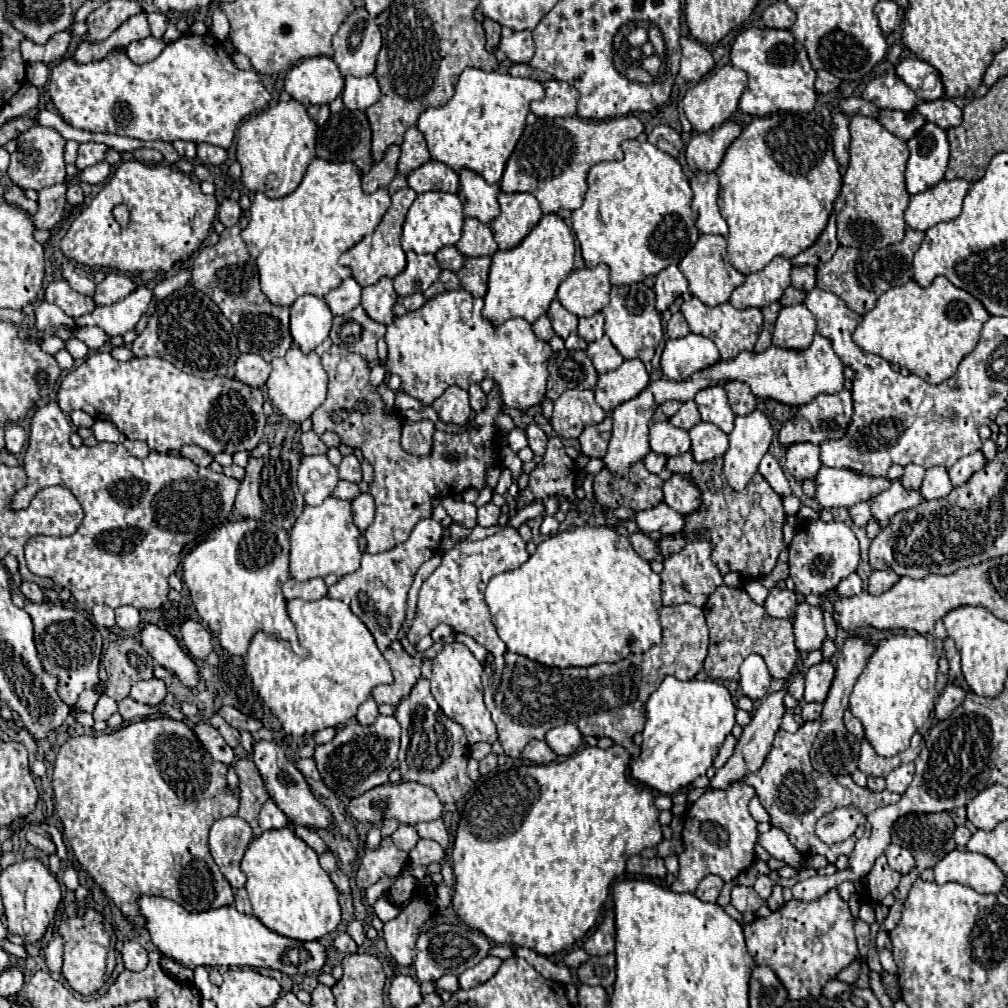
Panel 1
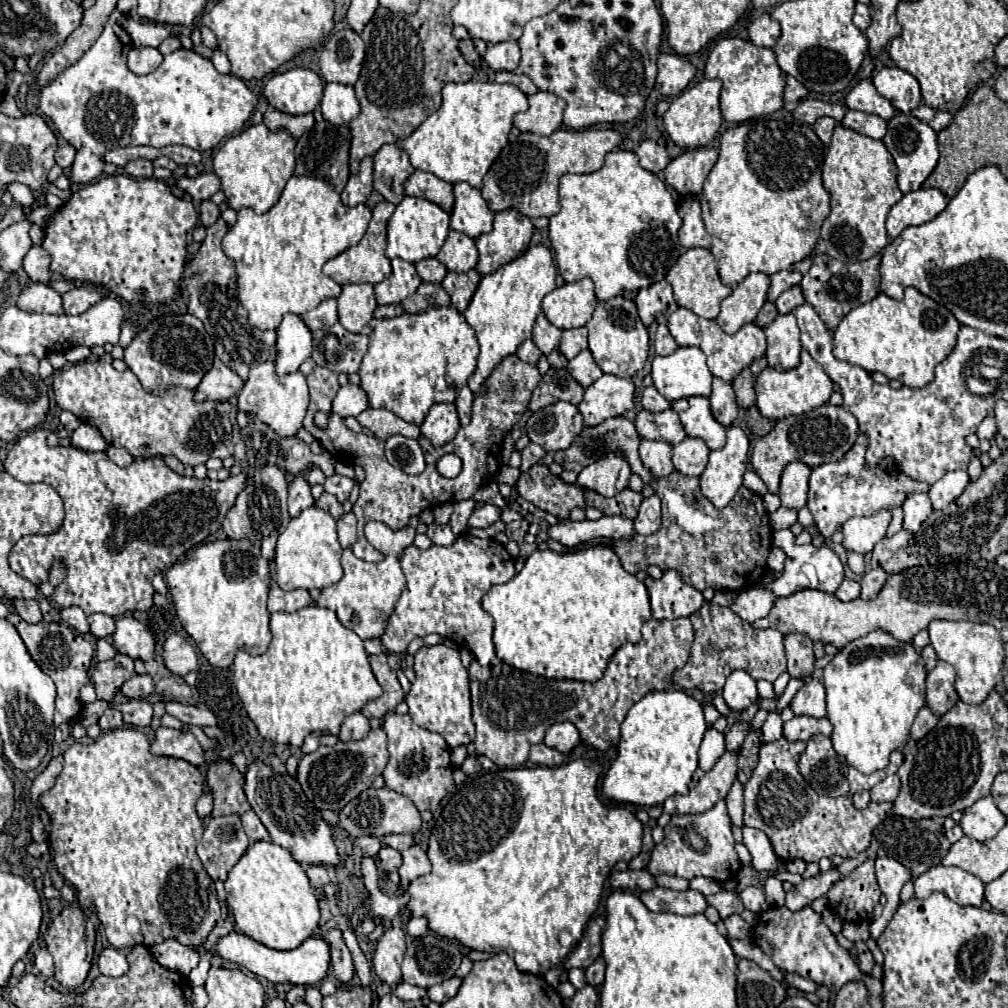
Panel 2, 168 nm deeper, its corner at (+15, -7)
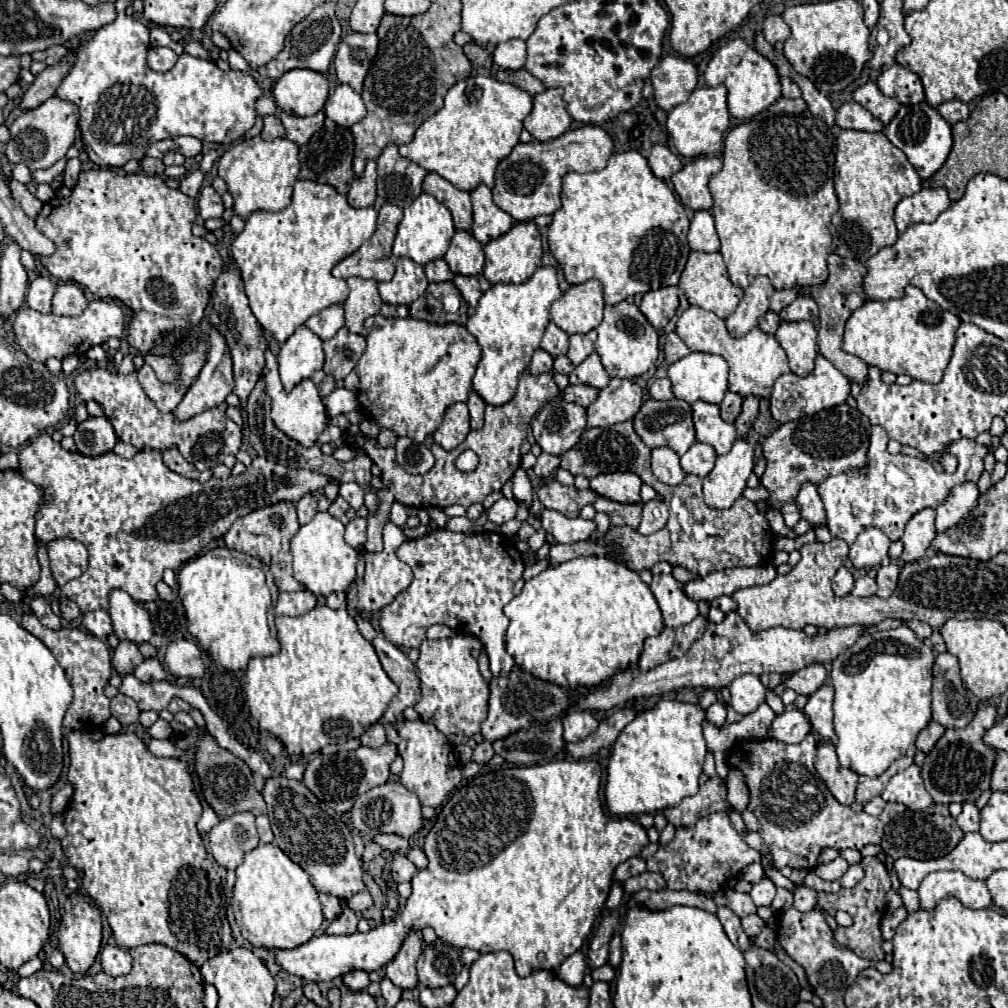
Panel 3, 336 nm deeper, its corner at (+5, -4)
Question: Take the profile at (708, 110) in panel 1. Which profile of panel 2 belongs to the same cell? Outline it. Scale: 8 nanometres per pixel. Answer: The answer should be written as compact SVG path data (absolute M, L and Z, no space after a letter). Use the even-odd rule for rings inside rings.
M701 80L695 86L685 88L679 96L671 100L669 110L663 116L665 130L669 138L681 146L681 148L699 148L707 146L719 132L721 128L721 110L719 110L719 92L721 92L723 82L721 80Z

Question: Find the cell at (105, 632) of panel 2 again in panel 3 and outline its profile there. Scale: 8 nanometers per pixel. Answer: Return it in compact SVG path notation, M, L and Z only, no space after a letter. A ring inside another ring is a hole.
M105 609L93 611L93 613L85 613L83 615L83 627L93 633L99 639L105 639L113 629L111 629L111 619L107 617Z

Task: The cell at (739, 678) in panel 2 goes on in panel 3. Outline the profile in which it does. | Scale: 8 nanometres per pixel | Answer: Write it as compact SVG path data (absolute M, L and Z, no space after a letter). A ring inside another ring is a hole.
M743 675L743 677L737 677L729 685L729 691L731 691L729 705L741 715L749 715L765 701L765 691L767 689L759 681L759 677Z

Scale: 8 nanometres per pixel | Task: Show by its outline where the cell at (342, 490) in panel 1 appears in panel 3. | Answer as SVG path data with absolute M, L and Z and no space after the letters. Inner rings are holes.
M337 497L337 501L329 507L329 513L331 513L335 519L343 521L343 523L349 523L351 519L355 519L355 509L353 509L343 497Z

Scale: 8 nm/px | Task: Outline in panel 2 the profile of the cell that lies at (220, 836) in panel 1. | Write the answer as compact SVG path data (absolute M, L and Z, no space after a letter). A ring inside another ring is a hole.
M239 816L211 818L201 842L197 844L197 856L211 880L225 882L229 870L237 864L247 846L249 842Z

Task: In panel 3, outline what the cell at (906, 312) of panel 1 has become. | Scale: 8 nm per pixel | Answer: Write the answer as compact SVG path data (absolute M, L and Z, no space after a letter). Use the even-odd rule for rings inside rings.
M907 285L905 295L889 301L867 301L847 319L843 335L843 351L875 365L881 371L909 375L925 383L939 383L943 369L951 359L955 329L959 319L927 299L921 289Z

